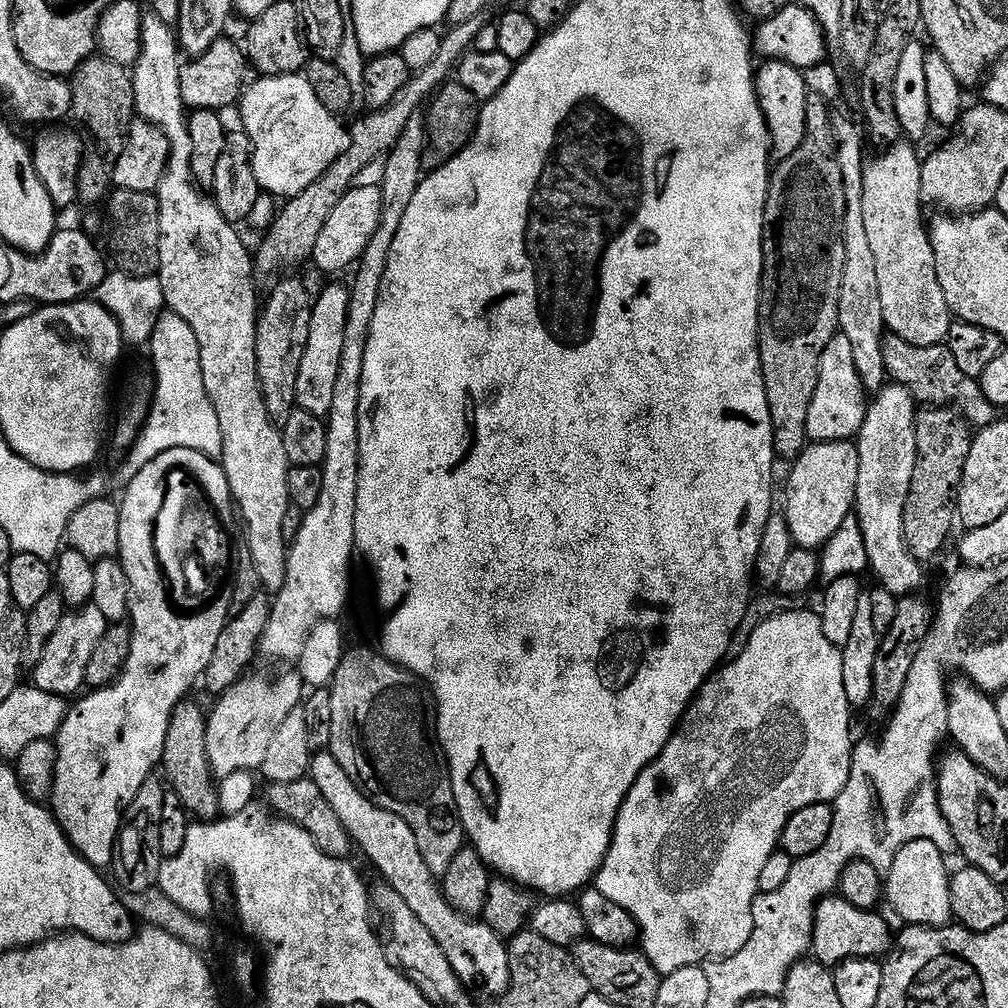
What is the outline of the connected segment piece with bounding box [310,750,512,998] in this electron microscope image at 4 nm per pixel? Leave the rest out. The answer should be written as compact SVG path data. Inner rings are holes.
M325 750L313 755L310 778L314 786L330 802L330 810L338 814L338 822L346 830L357 849L364 851L364 856L380 871L379 879L398 890L398 894L406 901L406 906L414 910L422 926L438 942L442 954L450 966L454 966L454 974L464 987L481 992L484 996L499 998L508 992L512 979L510 978L510 962L508 947L502 937L495 933L483 919L473 918L471 915L454 910L450 902L444 897L441 881L430 874L426 862L422 862L422 850L418 850L418 838L414 838L414 830L398 818L398 814L390 814L382 806L378 806L368 797L368 793L360 787L357 781L342 770L338 758L334 758L331 751Z

